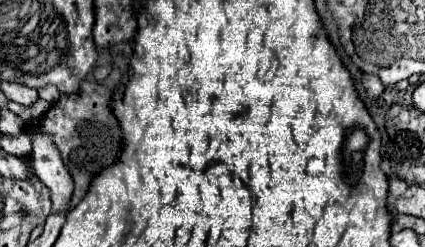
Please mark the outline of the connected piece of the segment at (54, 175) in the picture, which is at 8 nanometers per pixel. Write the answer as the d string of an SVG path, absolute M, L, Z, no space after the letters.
M34 138L34 152L30 156L34 174L50 188L52 192L52 210L66 210L72 196L72 178L62 164L62 158L50 138Z

